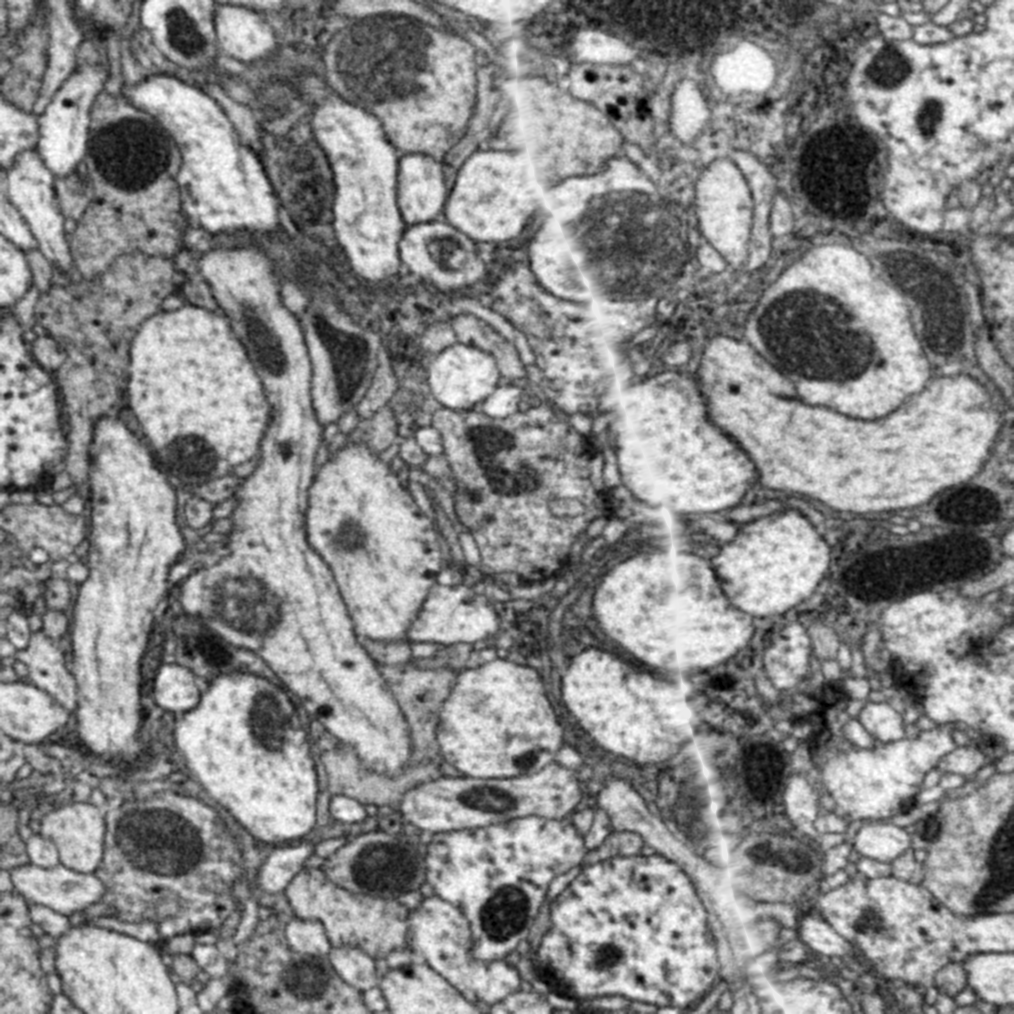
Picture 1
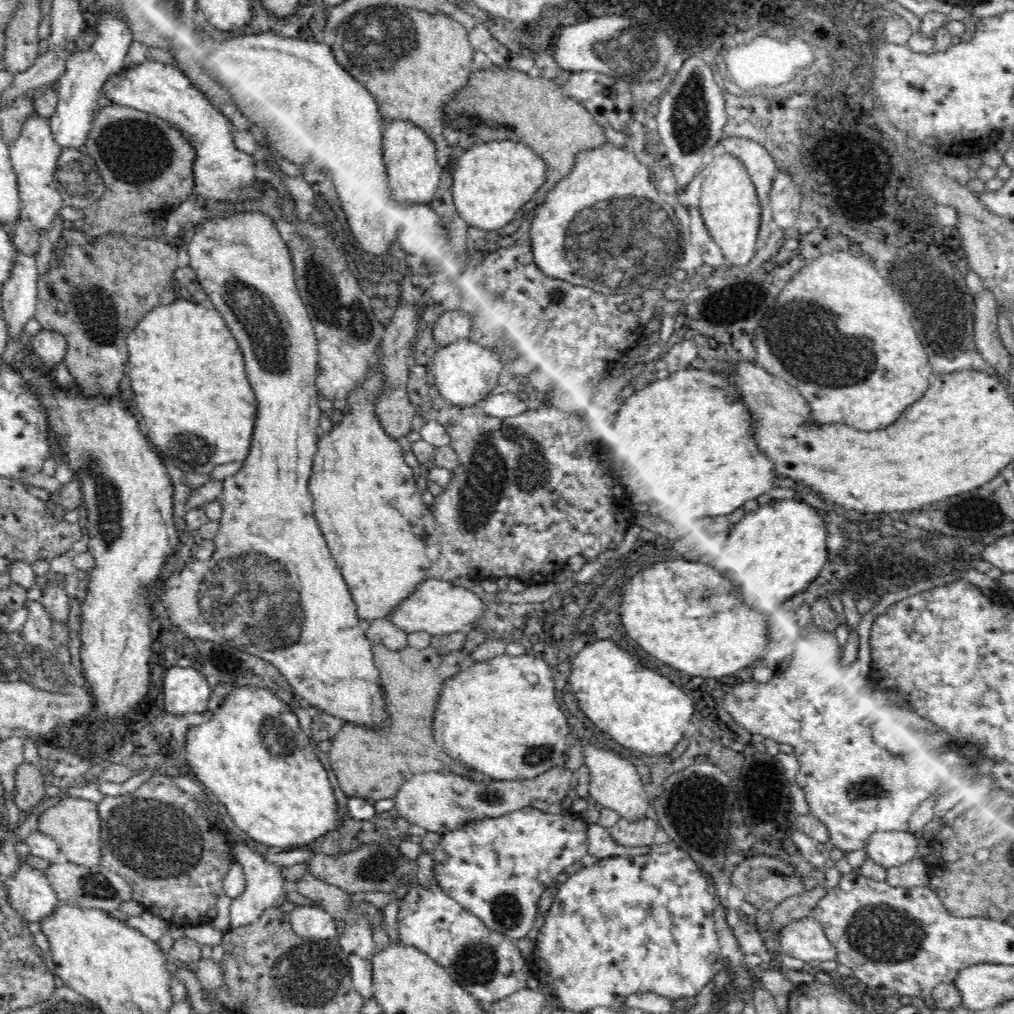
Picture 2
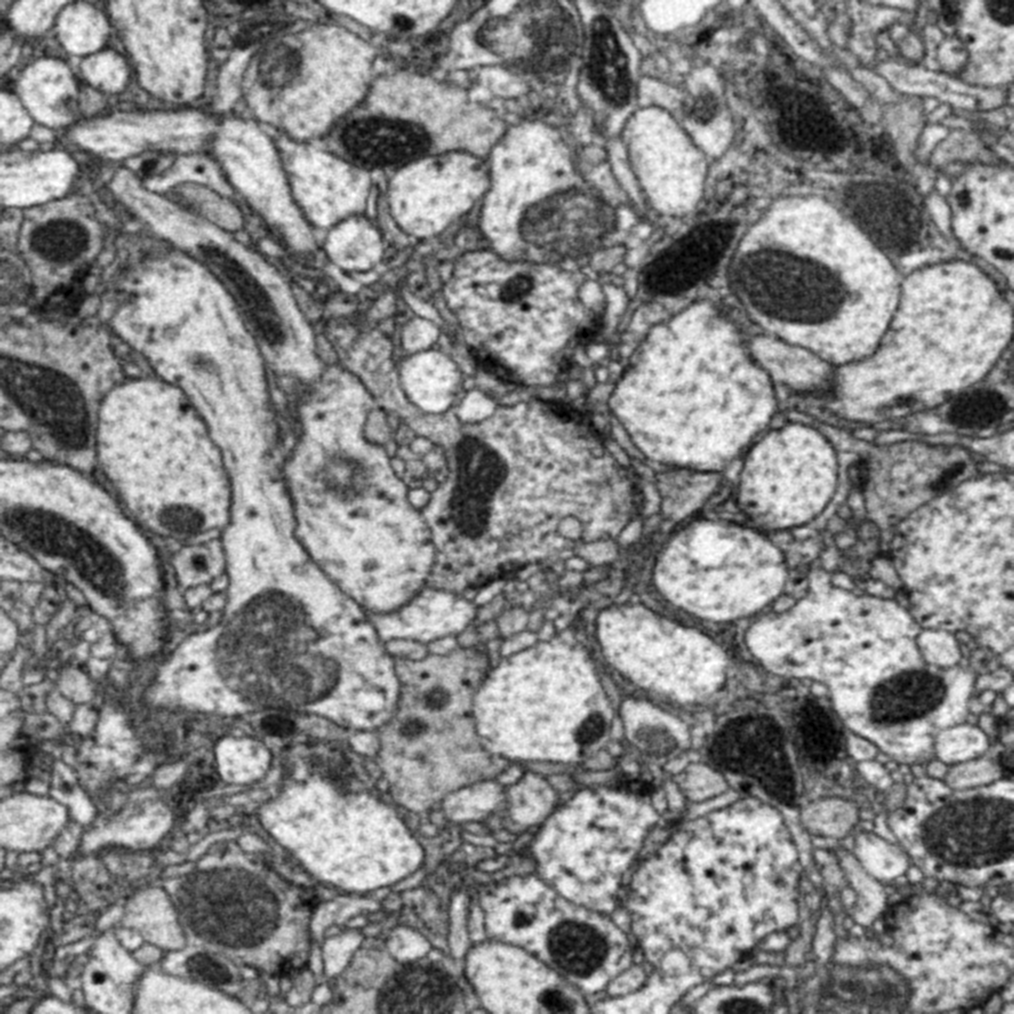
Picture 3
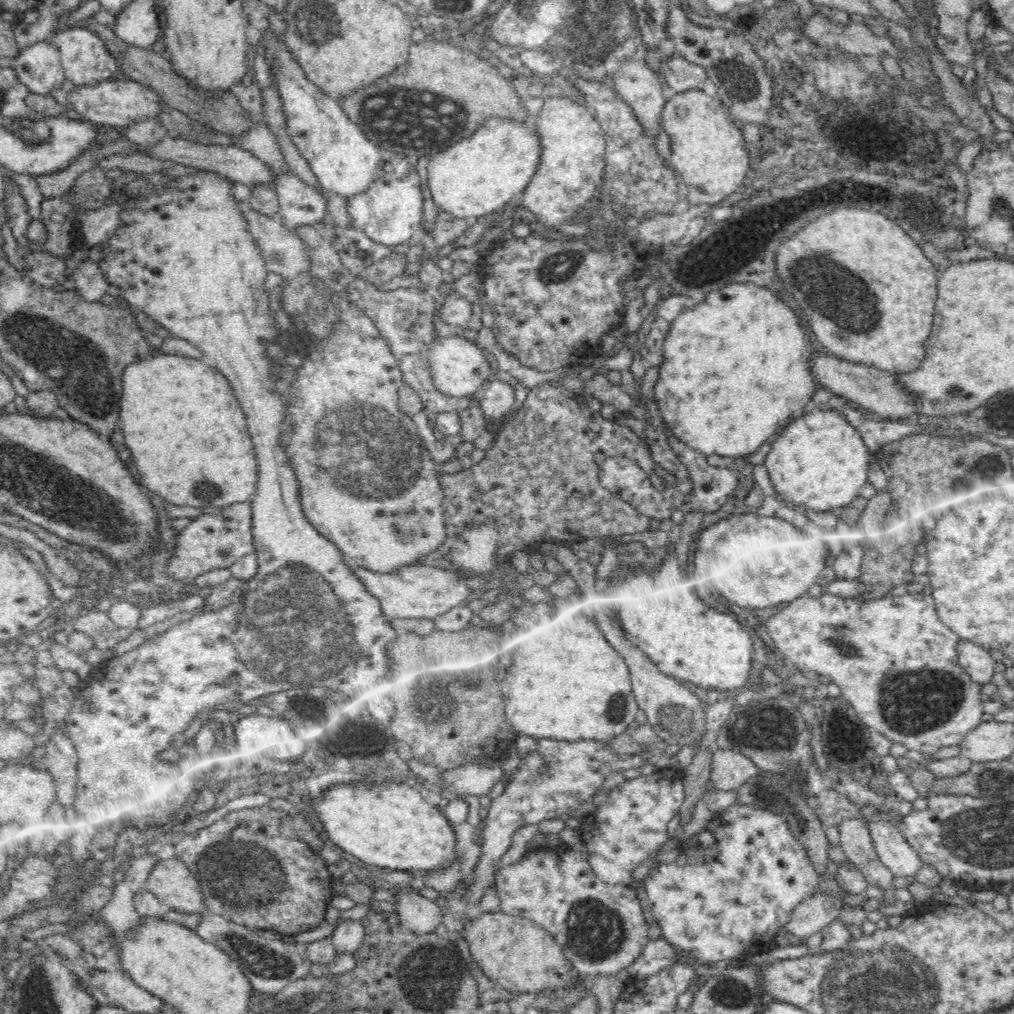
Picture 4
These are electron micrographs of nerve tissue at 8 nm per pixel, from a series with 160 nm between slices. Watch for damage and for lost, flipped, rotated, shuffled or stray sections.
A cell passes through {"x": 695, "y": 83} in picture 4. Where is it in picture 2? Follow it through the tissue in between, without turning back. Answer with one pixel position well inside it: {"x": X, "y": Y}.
{"x": 761, "y": 166}

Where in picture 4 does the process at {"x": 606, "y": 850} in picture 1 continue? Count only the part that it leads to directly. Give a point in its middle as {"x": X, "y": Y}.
{"x": 731, "y": 770}

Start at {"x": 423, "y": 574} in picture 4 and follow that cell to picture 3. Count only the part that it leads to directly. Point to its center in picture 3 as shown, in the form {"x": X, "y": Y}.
{"x": 435, "y": 614}

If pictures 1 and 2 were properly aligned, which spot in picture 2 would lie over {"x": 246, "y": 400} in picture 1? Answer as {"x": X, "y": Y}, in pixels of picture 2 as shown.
{"x": 249, "y": 397}

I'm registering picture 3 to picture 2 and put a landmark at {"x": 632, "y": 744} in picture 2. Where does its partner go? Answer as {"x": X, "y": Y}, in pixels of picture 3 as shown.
{"x": 678, "y": 706}

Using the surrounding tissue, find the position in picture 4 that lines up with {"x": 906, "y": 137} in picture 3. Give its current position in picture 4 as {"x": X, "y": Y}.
{"x": 943, "y": 140}

